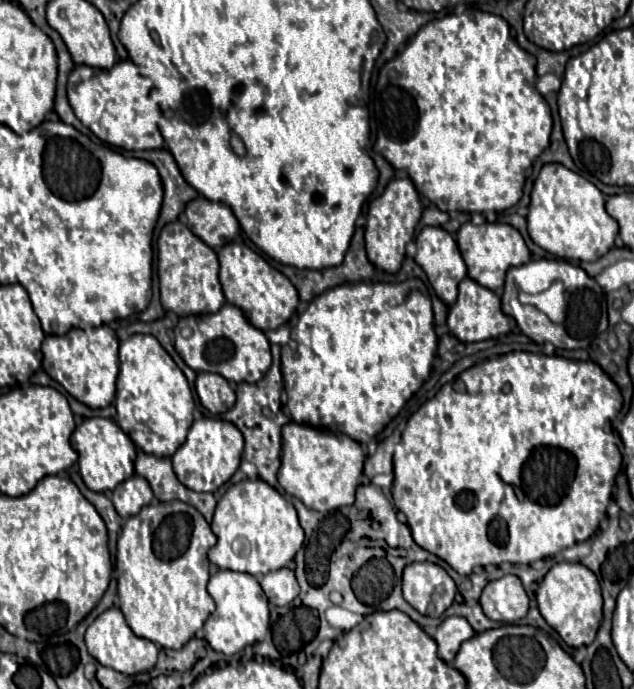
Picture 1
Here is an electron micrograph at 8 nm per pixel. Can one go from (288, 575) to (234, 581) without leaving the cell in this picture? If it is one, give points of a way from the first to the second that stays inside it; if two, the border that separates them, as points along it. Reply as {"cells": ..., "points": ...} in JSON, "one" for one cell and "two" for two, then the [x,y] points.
{"cells":"two","points":[[258,578],[260,586],[263,588],[264,594],[266,595],[266,598],[269,600],[270,606]]}

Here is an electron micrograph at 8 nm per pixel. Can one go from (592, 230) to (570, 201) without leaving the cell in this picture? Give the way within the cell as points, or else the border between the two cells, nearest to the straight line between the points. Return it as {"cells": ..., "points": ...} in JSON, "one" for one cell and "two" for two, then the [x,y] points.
{"cells":"one","points":[[583,214]]}

